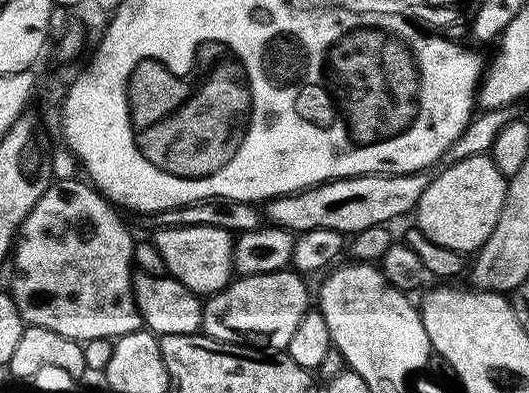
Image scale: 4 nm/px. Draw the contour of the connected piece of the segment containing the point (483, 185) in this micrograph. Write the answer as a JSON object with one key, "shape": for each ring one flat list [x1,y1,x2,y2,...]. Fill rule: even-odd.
{"shape":[[477,155,468,161,449,164,445,169,439,179,431,182,428,193,424,193,416,212,416,227,444,249,477,253,500,221,508,180,489,155]]}

